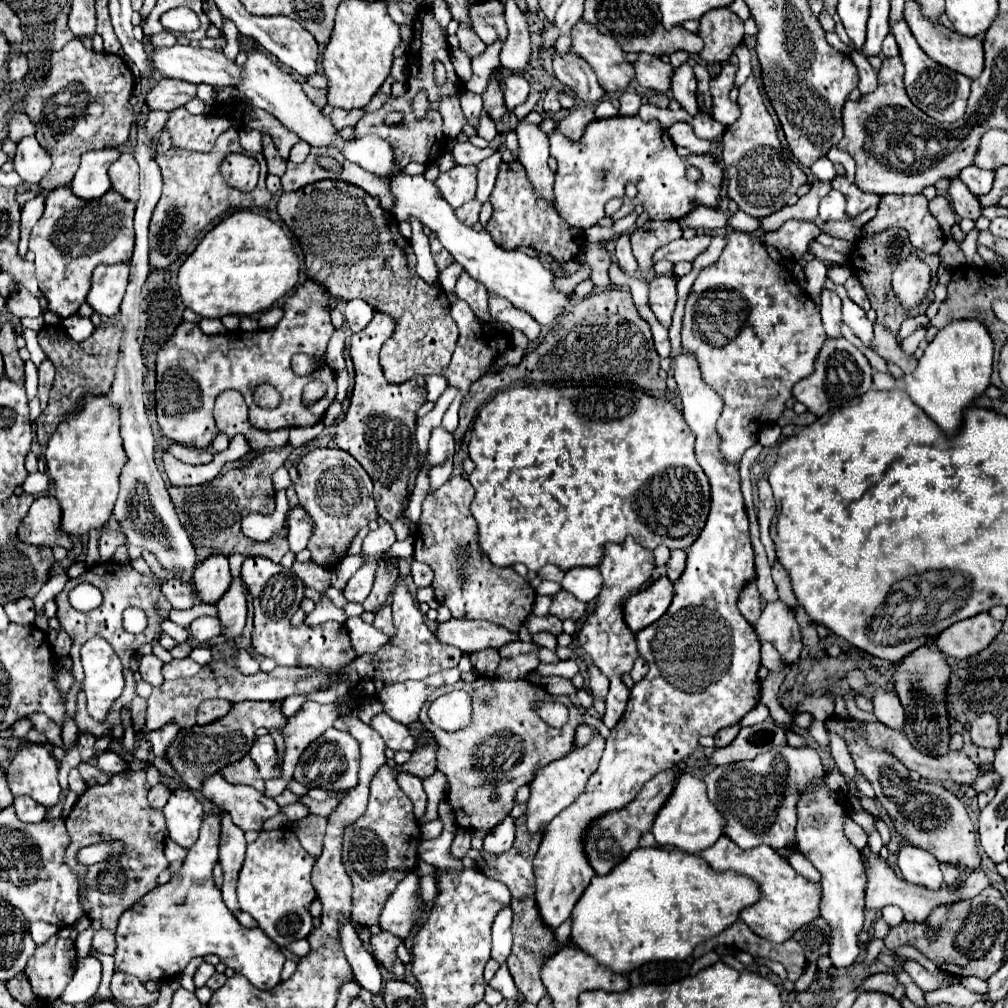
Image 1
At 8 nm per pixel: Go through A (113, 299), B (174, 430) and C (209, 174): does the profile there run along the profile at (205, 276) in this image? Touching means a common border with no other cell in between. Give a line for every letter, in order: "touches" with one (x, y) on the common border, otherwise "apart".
A: apart
B: touches (290, 291)
C: touches (241, 209)

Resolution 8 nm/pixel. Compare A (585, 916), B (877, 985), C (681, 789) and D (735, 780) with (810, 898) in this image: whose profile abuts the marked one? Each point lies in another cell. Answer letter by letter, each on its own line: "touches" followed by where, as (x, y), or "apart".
A: touches (739, 873)
B: apart
C: touches (712, 845)
D: touches (749, 848)

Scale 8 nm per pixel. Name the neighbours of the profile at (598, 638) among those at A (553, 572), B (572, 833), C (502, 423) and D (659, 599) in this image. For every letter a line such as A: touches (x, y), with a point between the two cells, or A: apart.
A: apart
B: touches (624, 711)
C: touches (622, 541)
D: touches (623, 612)

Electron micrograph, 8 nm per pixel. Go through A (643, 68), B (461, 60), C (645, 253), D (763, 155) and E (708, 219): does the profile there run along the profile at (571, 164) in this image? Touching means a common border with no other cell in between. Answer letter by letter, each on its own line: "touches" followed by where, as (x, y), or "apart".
A: apart
B: apart
C: touches (664, 220)
D: touches (723, 172)
E: touches (695, 206)

